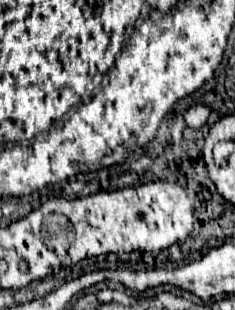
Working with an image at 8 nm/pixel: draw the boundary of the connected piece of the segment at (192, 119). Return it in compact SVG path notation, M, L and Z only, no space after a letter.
M191 106L187 112L185 112L185 122L187 122L187 126L191 126L191 128L203 128L205 126L205 122L207 122L207 118L209 118L209 108L207 106Z

